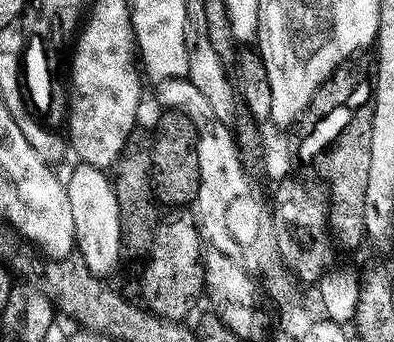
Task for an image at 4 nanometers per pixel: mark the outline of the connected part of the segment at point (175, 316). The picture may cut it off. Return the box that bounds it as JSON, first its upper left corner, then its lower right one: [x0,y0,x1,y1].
[139,208,205,322]

